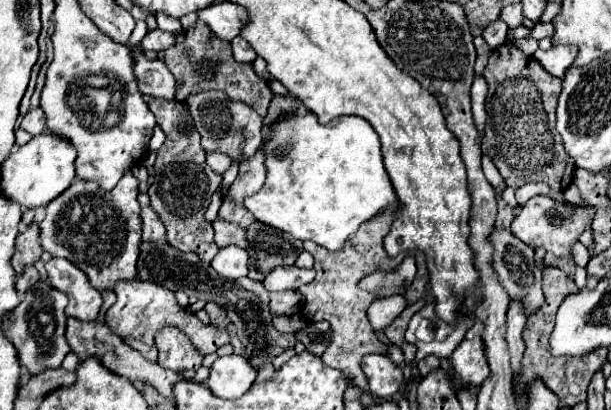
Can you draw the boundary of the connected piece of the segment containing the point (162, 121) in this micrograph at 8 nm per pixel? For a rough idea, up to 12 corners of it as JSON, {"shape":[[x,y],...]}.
{"shape":[[150,99],[166,141],[150,205],[168,245],[210,263],[204,219],[222,175],[206,165],[200,135],[176,131],[182,103]]}

